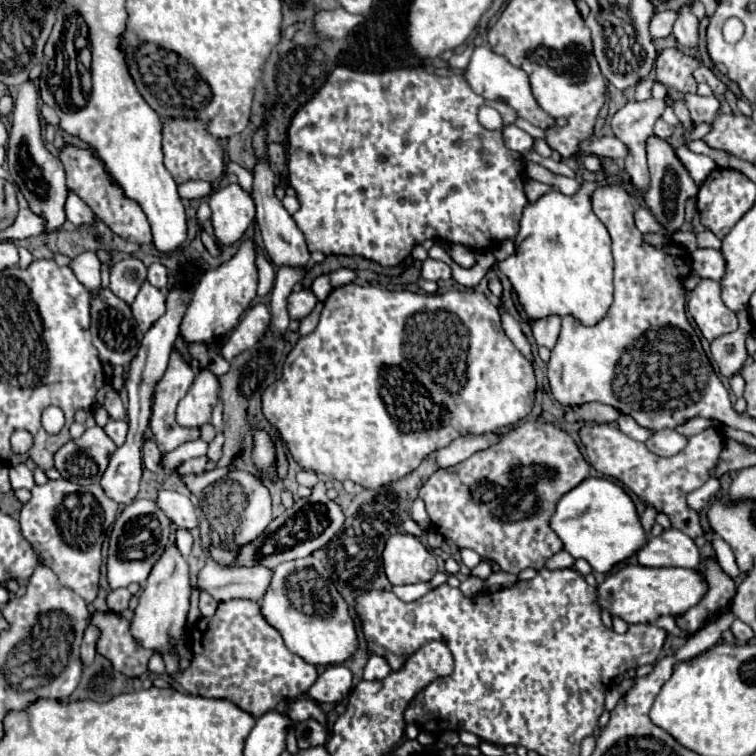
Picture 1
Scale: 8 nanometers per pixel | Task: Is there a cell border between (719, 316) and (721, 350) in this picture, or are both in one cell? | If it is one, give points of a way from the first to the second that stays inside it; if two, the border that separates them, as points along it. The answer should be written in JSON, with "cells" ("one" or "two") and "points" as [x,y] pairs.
{"cells":"two","points":[[711,342],[717,339],[717,337],[721,337],[721,335],[726,335],[738,329],[736,312]]}

